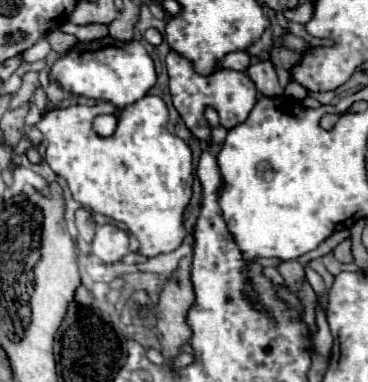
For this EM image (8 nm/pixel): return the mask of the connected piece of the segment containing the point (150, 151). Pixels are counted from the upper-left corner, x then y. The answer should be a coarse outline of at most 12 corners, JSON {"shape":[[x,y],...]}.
{"shape":[[146,95],[92,131],[98,107],[36,125],[72,197],[154,257],[186,237],[190,147]]}

